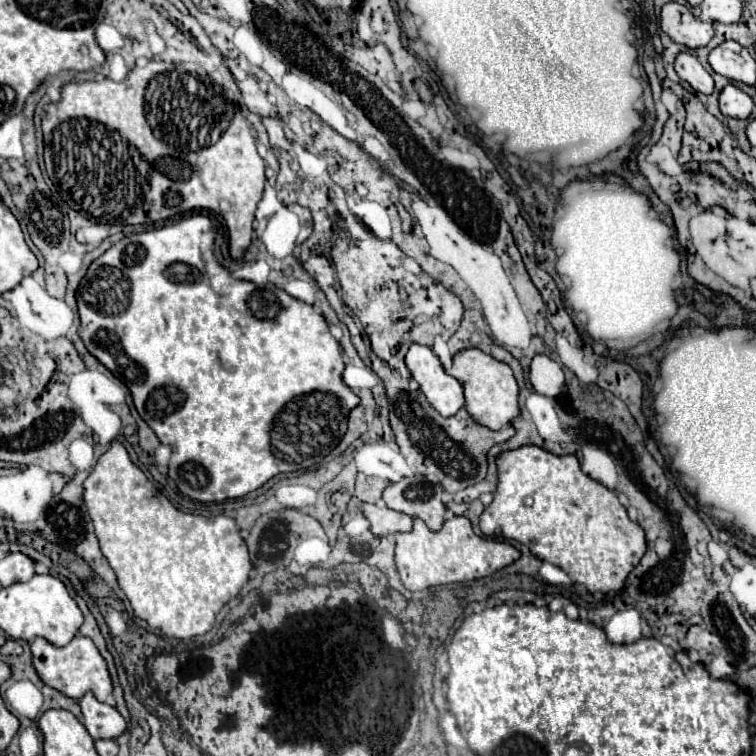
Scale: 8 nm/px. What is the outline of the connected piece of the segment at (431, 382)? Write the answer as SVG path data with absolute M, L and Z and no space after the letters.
M411 344L405 356L405 364L429 404L441 416L453 416L459 412L459 408L465 404L463 386L459 384L459 380L443 370L439 358L433 354L431 348Z

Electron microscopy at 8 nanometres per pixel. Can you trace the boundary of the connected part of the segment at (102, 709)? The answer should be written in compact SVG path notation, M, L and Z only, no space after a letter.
M87 692L79 700L79 706L83 712L83 724L95 740L97 738L117 738L119 734L127 730L127 722L121 718L121 714L113 706L95 700L91 692Z

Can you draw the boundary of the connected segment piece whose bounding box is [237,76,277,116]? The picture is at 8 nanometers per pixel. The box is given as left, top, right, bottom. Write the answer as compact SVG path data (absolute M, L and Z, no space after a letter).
M247 76L243 80L237 80L237 86L239 86L241 94L243 94L245 106L251 112L255 112L259 116L275 116L277 114L275 112L275 106L267 100L267 94L259 88L259 84L257 84L257 80L253 76Z

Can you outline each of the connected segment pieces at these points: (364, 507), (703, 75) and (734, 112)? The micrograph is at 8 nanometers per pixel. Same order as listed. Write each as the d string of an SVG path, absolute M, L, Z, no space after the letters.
M361 504L361 512L371 522L371 532L375 536L389 536L395 532L409 532L413 526L413 518L391 510L383 504Z
M681 52L675 60L675 70L677 70L679 78L689 82L695 92L711 94L715 90L715 82L711 78L711 74L699 64L699 60L693 54Z
M733 84L723 88L723 92L719 96L719 104L721 104L721 112L725 116L737 118L737 120L747 120L753 112L753 100Z

